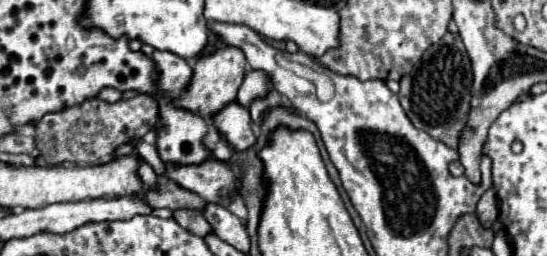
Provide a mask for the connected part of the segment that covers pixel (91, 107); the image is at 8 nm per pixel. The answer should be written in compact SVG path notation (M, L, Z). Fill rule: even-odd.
M138 94L130 100L118 100L114 104L92 98L80 106L66 108L56 114L46 114L36 124L36 146L40 150L40 158L48 164L96 164L98 160L110 160L110 154L116 146L134 138L142 138L146 132L150 132L150 128L156 126L156 120L158 96L154 94Z

